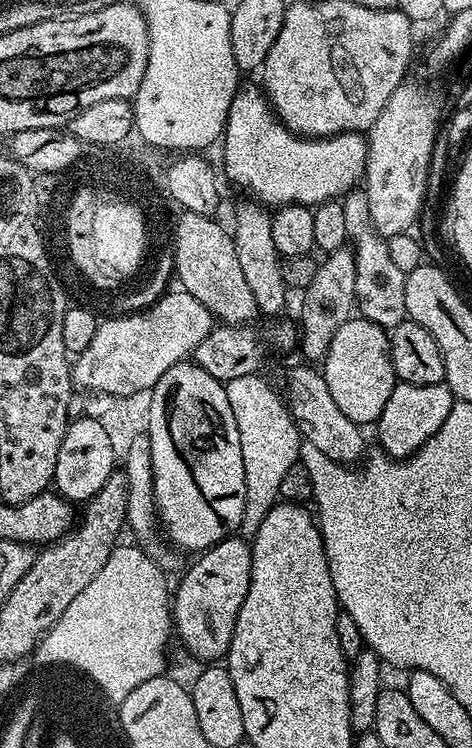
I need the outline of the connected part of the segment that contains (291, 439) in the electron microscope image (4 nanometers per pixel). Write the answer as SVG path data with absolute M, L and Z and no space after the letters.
M255 374L234 378L233 381L224 384L230 410L234 410L234 422L238 422L238 442L242 442L242 470L246 470L246 506L242 510L242 522L238 529L239 535L244 538L256 535L258 526L262 526L262 518L266 518L266 514L270 514L272 507L281 499L279 486L290 466L299 461L302 443L300 431L281 393L279 396L261 376Z

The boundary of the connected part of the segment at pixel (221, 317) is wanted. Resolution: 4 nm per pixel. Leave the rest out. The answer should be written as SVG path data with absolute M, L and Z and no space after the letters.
M183 211L174 224L175 279L180 279L179 287L188 292L202 306L206 306L217 321L225 324L251 325L258 309L254 302L254 294L250 294L250 286L246 286L246 277L242 275L242 265L238 262L238 250L232 241L232 232L224 229L212 216L203 216Z

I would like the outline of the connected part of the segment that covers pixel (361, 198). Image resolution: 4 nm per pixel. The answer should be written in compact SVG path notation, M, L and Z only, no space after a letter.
M363 190L344 193L340 200L342 215L346 221L346 234L354 249L356 265L354 266L354 290L356 306L363 319L390 330L404 321L406 310L406 290L404 289L405 272L398 270L397 264L390 258L390 250L385 237L372 224L370 218L370 198Z

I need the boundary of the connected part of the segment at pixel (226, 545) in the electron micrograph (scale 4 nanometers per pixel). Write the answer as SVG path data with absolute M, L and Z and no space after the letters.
M233 534L227 540L218 542L213 548L205 548L193 560L196 561L188 569L187 567L183 569L184 577L181 578L177 588L175 585L174 595L170 600L174 632L175 635L180 635L180 640L190 655L204 660L200 662L220 662L228 655L234 626L238 622L238 610L242 610L242 602L246 602L246 590L250 590L252 545L247 539Z

